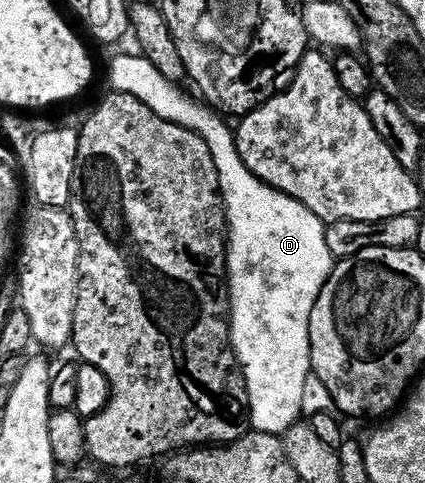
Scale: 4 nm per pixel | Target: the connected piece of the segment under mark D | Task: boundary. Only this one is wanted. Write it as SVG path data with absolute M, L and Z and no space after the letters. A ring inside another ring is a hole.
M123 52L120 56L115 56L111 60L111 65L107 68L107 76L111 79L110 87L116 92L124 92L125 94L133 94L133 98L137 98L141 102L145 102L145 106L149 106L149 110L153 110L153 114L157 114L162 120L168 120L174 124L185 126L189 130L193 130L202 140L209 146L209 154L213 154L213 166L217 166L217 178L219 179L219 193L223 195L223 210L227 213L227 275L225 283L227 286L227 298L229 301L229 327L231 329L231 348L235 351L235 357L239 360L239 367L243 369L243 377L245 378L245 386L249 394L249 414L251 415L251 428L256 432L268 432L274 436L287 431L292 424L300 419L299 411L303 408L303 391L307 388L307 376L312 375L311 359L309 358L309 318L306 312L313 310L317 302L317 294L321 290L321 286L325 282L325 278L329 278L331 273L331 265L333 258L329 254L329 246L325 246L325 224L324 221L317 218L317 214L313 214L313 210L309 210L301 202L297 202L297 198L293 198L289 194L285 194L281 190L277 190L273 186L269 186L264 180L258 180L251 173L249 166L245 166L245 162L241 160L237 154L237 146L235 145L235 133L232 125L220 113L213 108L198 102L183 94L182 87L178 83L173 83L167 78L162 77L157 72L157 68L152 62L146 59L142 54L134 56L131 52Z

